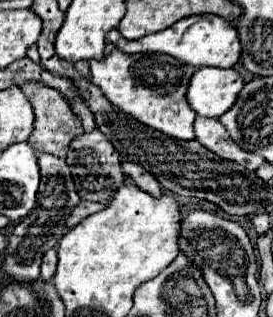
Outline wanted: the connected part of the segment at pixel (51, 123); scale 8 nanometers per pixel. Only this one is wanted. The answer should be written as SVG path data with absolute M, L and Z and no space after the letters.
M23 84L21 90L29 98L29 102L33 106L33 112L35 112L35 126L33 126L33 132L27 138L27 142L39 152L47 152L47 154L53 154L53 156L59 156L59 158L65 160L71 140L75 136L83 134L81 118L73 112L71 104L63 98L61 92L55 92L47 86L43 86L43 84Z

